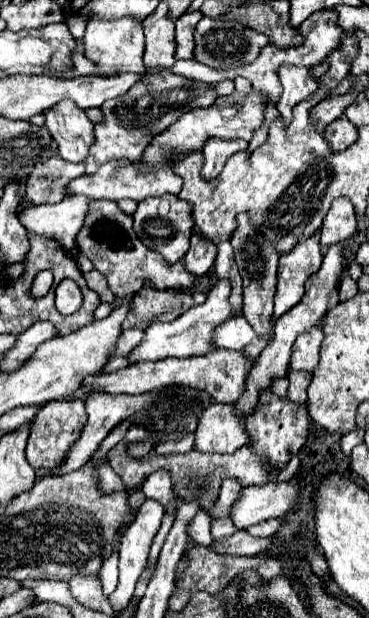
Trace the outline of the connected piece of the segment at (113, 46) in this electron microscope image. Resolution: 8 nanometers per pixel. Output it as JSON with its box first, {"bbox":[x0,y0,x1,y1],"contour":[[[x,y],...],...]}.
{"bbox":[83,17,145,75],"contour":[[[91,17],[83,37],[85,57],[101,67],[101,75],[115,75],[121,71],[145,73],[143,67],[143,23],[135,17],[121,17],[115,21],[103,21]]]}

